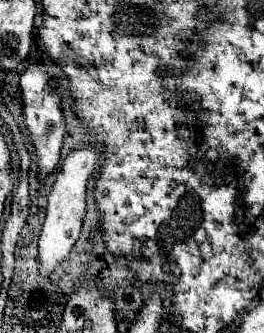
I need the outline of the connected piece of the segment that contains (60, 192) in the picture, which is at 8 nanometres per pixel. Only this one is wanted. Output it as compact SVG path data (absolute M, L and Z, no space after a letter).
M83 145L79 151L71 151L69 157L63 161L61 171L57 173L57 179L53 183L51 195L49 195L49 205L47 205L47 217L43 223L43 231L39 237L39 273L43 277L49 277L61 261L69 255L73 249L75 241L79 239L81 233L81 223L85 217L85 201L87 201L87 181L95 171L95 165L99 161L99 155L95 147Z

